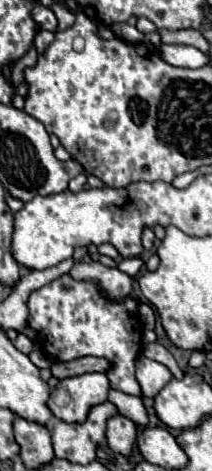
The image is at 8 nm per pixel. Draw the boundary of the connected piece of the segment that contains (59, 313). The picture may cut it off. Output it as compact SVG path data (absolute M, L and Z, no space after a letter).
M71 275L47 283L29 297L29 327L37 331L39 347L51 361L73 361L87 355L103 357L111 363L105 373L111 389L141 397L141 387L135 379L135 359L141 355L143 329L137 315L137 301L131 295L111 301L99 283L75 281Z

